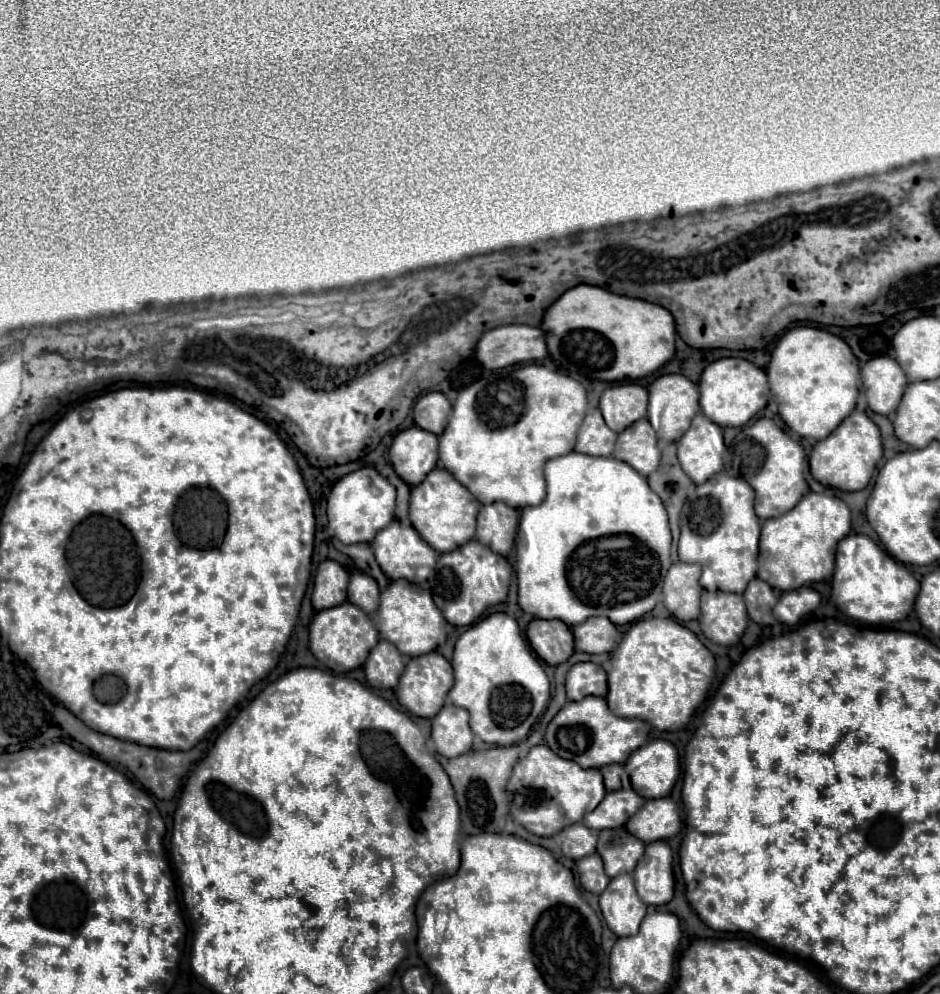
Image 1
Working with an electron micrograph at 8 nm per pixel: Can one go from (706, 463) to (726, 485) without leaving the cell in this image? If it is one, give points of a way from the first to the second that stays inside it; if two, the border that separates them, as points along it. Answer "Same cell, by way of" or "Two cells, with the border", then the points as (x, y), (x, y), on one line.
Two cells, with the border (694, 486), (702, 485), (704, 482), (707, 482), (707, 479), (710, 479), (712, 476), (715, 476), (716, 474), (719, 474), (724, 471)

